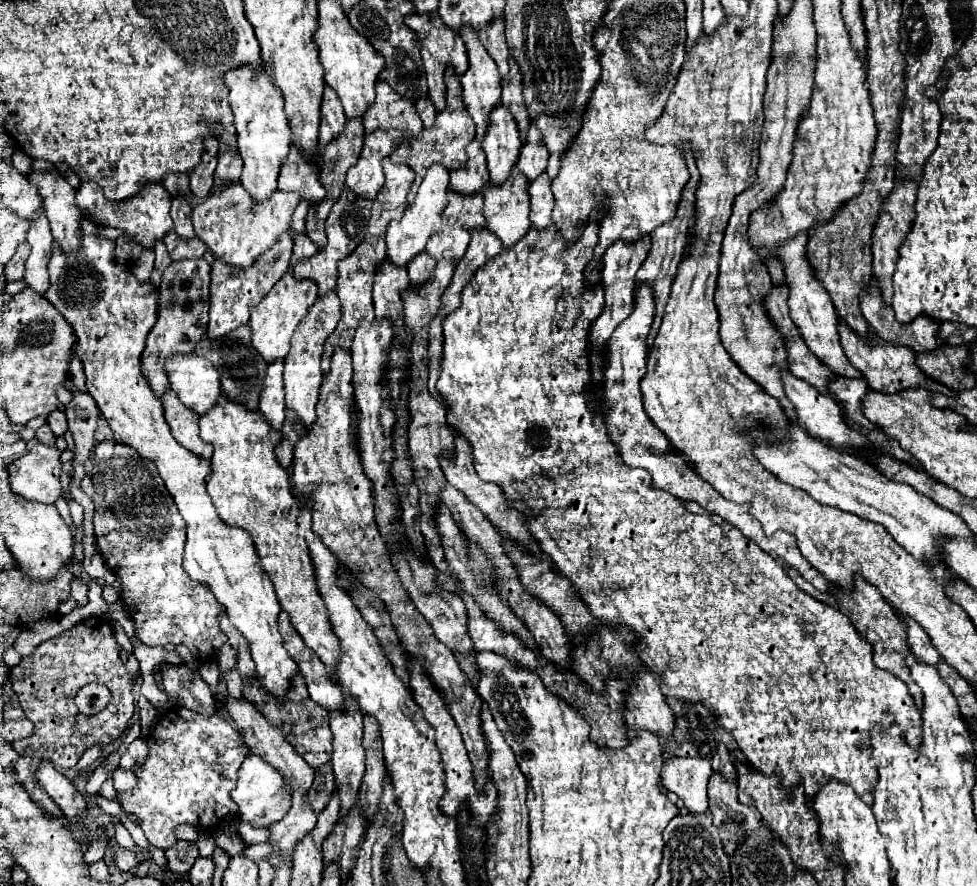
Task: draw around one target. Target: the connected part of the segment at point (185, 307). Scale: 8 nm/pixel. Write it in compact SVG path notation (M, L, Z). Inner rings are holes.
M205 258L195 260L179 260L171 262L161 278L159 286L159 318L153 330L147 336L147 346L141 356L141 370L147 376L151 388L157 396L169 390L169 378L163 372L163 364L167 358L191 354L197 342L207 332L209 322L209 270Z

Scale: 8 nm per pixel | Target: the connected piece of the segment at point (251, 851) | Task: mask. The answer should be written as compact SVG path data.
M267 842L249 845L241 853L241 855L252 860L254 860L254 858L265 858L267 854L271 854L271 846L267 846Z

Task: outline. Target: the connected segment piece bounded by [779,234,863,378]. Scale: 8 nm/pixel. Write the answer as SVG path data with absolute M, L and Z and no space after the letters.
M797 234L793 240L789 240L785 246L779 248L779 258L783 262L787 284L789 284L791 318L797 324L807 348L823 364L827 364L833 370L833 374L843 374L843 378L863 378L863 374L849 364L849 360L847 360L847 356L845 356L845 352L841 348L841 342L839 342L839 318L835 314L835 306L831 306L831 298L827 298L825 288L815 278L815 274L811 274L811 266L807 264L805 246L807 246L807 236Z

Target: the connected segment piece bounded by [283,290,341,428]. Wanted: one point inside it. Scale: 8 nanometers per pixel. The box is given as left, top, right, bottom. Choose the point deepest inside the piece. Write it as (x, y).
(302, 374)

